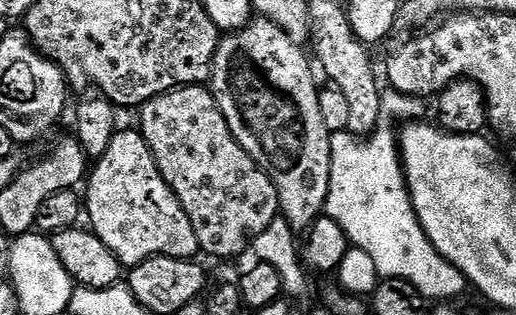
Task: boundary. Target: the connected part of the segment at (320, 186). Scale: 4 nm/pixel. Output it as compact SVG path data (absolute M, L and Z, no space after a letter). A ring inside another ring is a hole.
M258 17L256 20L250 21L249 25L242 30L226 33L222 37L213 57L213 77L211 79L213 98L223 112L235 140L247 152L247 156L251 156L251 160L255 160L255 164L259 164L262 172L275 184L275 192L279 196L279 204L281 205L279 214L287 220L287 224L294 232L308 231L314 220L322 217L329 191L329 181L331 180L331 144L329 143L331 135L327 124L323 124L323 116L319 113L319 85L317 86L316 80L313 79L313 70L309 67L309 62L301 50L304 49L298 43L293 42L291 36L287 36L287 32L283 32L283 28L271 24L266 18Z

